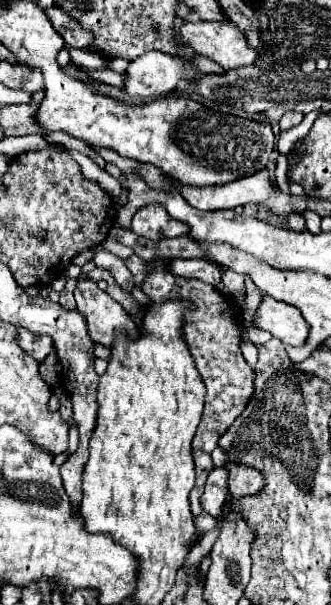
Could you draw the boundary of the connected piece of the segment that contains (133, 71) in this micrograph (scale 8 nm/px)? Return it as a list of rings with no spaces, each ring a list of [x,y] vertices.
[[[153,50],[129,62],[121,88],[133,102],[153,100],[173,92],[183,72],[185,58]]]

